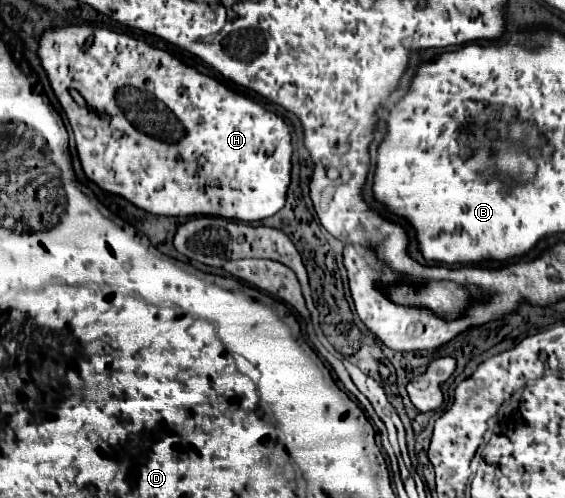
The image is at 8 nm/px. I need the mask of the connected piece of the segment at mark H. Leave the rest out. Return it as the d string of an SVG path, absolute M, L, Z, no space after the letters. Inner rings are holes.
M75 24L49 28L39 36L37 56L73 128L81 168L101 190L117 194L151 214L175 218L219 216L235 222L259 222L271 218L285 206L291 184L293 146L289 124L275 112L269 112L261 104L221 86L215 78L199 74L167 50L159 50L157 46L103 26ZM75 94L83 98L83 106L77 104ZM143 122L149 124L147 134L137 130ZM179 122L185 126L185 134L181 138ZM87 130L93 130L93 134L85 136Z

